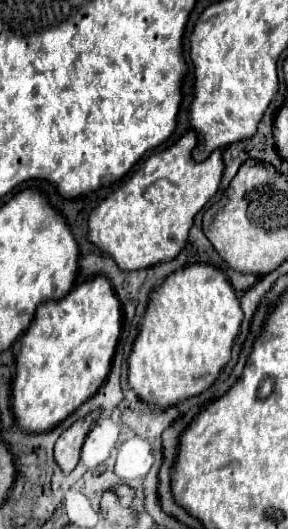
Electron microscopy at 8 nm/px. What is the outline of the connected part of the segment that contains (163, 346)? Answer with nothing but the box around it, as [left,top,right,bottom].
[128,264,242,410]

